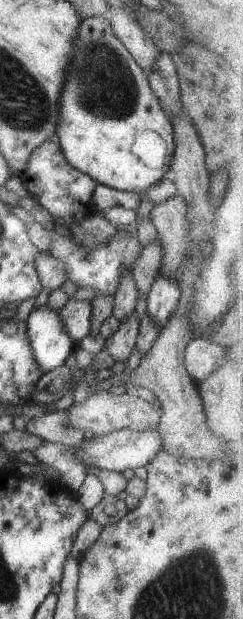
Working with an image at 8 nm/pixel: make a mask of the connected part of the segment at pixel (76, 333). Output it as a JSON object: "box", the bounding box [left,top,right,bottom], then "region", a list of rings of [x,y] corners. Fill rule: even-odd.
{"box":[59,299,93,344],"region":[[[70,299],[59,310],[73,342],[76,344],[91,333],[93,306],[91,301]]]}

